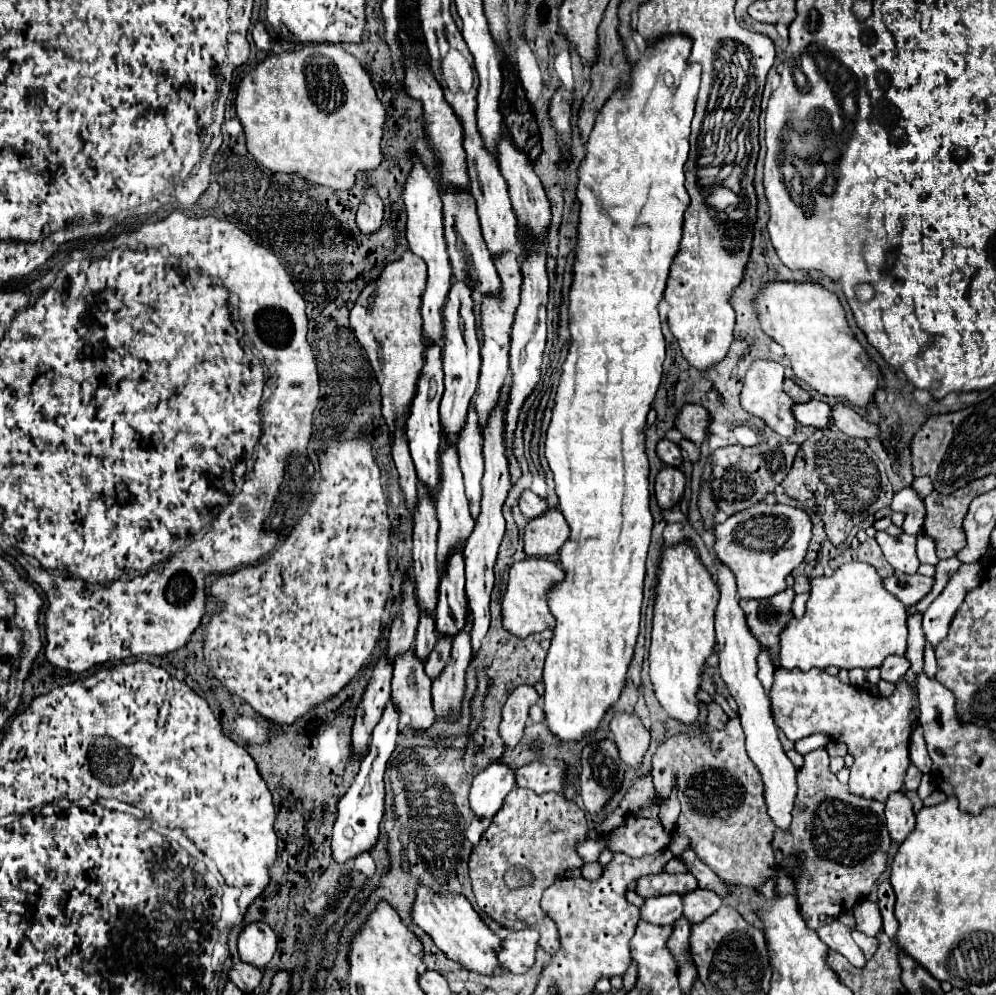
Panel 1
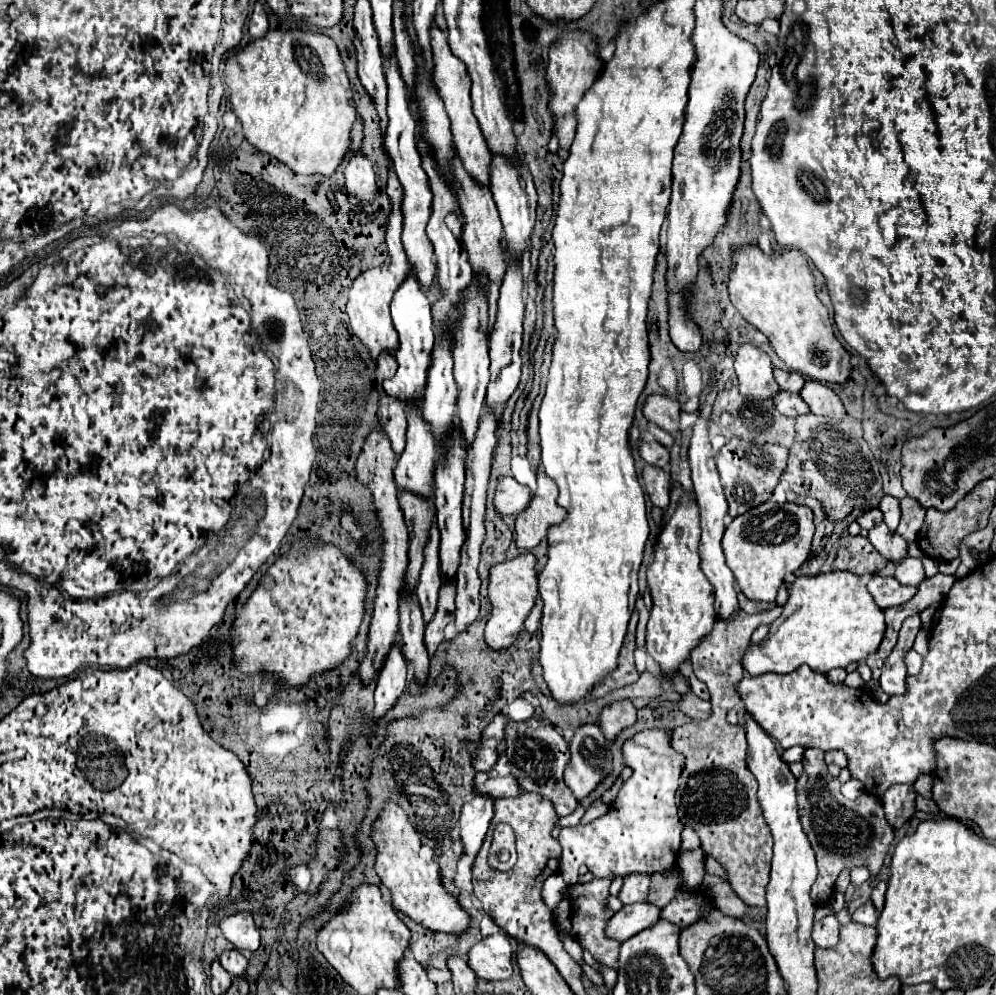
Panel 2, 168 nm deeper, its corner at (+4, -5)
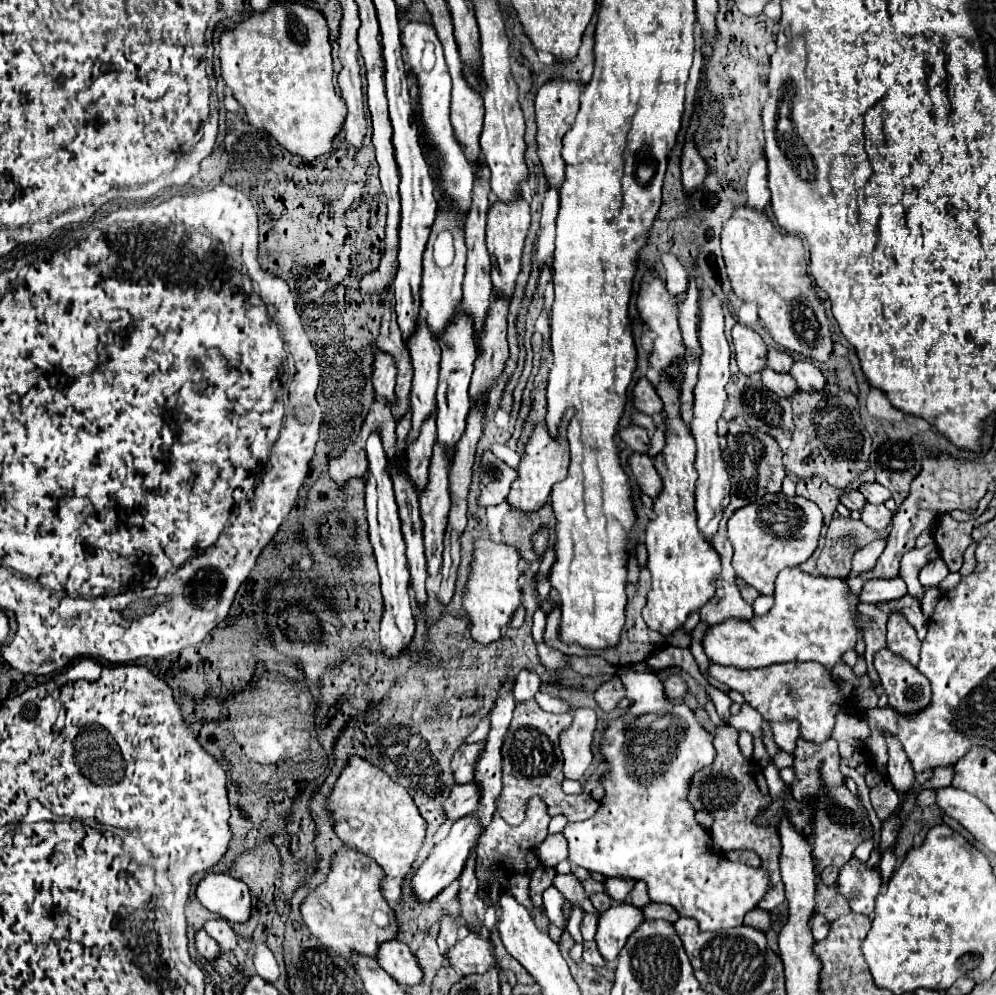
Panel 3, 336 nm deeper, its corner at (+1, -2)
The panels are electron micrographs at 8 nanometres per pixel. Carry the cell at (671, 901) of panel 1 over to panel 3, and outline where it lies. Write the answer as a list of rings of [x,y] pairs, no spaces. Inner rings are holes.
[[[616,902],[598,918],[596,944],[606,962],[614,962],[618,952],[624,948],[630,934],[644,922],[642,908],[630,902]]]

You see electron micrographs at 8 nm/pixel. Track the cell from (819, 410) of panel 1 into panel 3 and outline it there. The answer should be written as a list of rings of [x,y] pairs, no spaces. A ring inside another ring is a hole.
[[[764,368],[760,376],[764,386],[782,398],[790,398],[794,396],[794,392],[798,392],[798,386],[794,384],[794,378],[790,374],[778,374],[778,372],[772,372],[770,368]]]

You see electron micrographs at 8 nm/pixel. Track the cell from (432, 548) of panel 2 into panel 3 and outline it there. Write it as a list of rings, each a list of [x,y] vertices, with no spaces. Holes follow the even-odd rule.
[[[434,444],[434,454],[430,462],[430,482],[426,490],[420,494],[420,516],[424,522],[424,546],[428,560],[428,574],[438,576],[442,568],[442,552],[444,552],[444,532],[448,528],[448,510],[450,510],[450,484],[448,484],[448,466],[450,460],[440,444]]]

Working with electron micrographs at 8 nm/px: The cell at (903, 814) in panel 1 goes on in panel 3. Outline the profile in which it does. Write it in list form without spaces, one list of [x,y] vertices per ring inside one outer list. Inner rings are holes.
[[[886,736],[888,738],[888,754],[890,754],[890,760],[888,760],[888,780],[890,784],[894,786],[896,792],[900,794],[906,794],[912,784],[914,784],[914,770],[906,758],[906,754],[902,752],[902,746],[898,740],[894,740],[892,736]]]

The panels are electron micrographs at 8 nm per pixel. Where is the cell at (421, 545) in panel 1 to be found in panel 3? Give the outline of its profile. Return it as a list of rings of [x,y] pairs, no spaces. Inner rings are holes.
[[[424,318],[418,320],[418,330],[414,338],[410,338],[408,350],[414,366],[414,380],[412,380],[412,392],[410,392],[412,428],[410,428],[410,436],[406,436],[406,444],[410,446],[418,438],[424,420],[436,412],[434,392],[438,388],[440,348],[432,338]]]

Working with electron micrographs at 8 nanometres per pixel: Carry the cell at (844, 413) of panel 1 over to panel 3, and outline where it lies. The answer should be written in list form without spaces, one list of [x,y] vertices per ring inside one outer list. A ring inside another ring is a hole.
[[[798,360],[794,362],[790,370],[792,378],[804,392],[824,392],[826,388],[826,378],[824,374],[810,362],[810,360]]]

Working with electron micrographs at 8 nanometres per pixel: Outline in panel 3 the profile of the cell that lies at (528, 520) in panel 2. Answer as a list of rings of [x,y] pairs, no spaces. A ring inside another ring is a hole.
[[[544,424],[536,426],[534,436],[528,440],[528,444],[524,448],[524,458],[518,468],[518,480],[512,484],[506,502],[510,504],[512,510],[520,510],[524,514],[536,514],[548,502],[552,486],[566,478],[566,470],[568,470],[568,444],[566,444],[566,440],[552,438]]]

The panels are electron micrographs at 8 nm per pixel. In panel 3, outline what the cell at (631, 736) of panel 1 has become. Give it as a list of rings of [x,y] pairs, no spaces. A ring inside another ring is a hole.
[[[610,680],[610,682],[604,682],[598,690],[596,690],[596,702],[598,706],[604,710],[604,712],[612,712],[614,708],[618,708],[618,702],[626,696],[624,692],[626,688],[622,686],[620,680]]]

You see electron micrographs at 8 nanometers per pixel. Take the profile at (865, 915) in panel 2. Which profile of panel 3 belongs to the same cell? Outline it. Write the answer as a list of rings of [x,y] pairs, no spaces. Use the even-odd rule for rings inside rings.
[[[850,860],[838,876],[840,892],[848,898],[852,912],[870,916],[874,912],[876,896],[880,892],[882,880],[880,874],[872,868],[866,868],[862,862]]]

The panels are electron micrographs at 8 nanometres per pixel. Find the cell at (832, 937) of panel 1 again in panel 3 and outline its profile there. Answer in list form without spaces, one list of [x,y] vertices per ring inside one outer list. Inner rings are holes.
[[[814,914],[812,922],[810,922],[810,928],[812,928],[814,940],[820,942],[820,940],[824,940],[824,938],[828,936],[828,932],[830,932],[830,922],[826,920],[824,914]]]

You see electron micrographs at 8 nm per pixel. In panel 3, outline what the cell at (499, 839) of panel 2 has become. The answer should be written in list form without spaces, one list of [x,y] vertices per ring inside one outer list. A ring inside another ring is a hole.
[[[534,700],[526,704],[518,704],[514,710],[514,718],[510,722],[510,728],[504,738],[502,746],[502,758],[504,758],[504,788],[498,798],[498,814],[510,824],[518,826],[524,820],[526,802],[530,796],[538,794],[548,804],[548,814],[566,814],[568,822],[586,820],[588,816],[594,816],[594,812],[600,808],[600,802],[592,796],[566,796],[562,792],[562,750],[558,748],[560,732],[570,728],[572,716],[570,714],[552,714],[544,712]]]

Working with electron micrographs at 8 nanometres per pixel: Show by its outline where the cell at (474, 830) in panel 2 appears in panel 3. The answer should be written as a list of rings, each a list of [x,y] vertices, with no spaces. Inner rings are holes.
[[[470,814],[470,816],[462,816],[462,820],[456,820],[450,834],[436,844],[436,848],[432,850],[432,854],[428,856],[428,860],[414,872],[412,876],[412,888],[414,888],[414,894],[420,898],[420,900],[432,900],[436,898],[450,882],[458,880],[458,876],[462,874],[462,868],[466,866],[466,860],[470,858],[470,852],[476,848],[480,836],[484,832],[484,826],[482,822],[478,820],[476,814]]]

